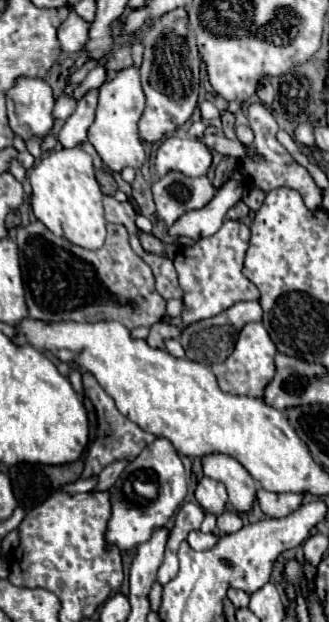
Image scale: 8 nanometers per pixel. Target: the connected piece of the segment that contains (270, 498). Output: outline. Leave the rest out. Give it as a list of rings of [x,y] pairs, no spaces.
[[[259,488],[257,490],[257,498],[259,498],[259,506],[261,510],[271,516],[271,518],[281,518],[291,514],[293,510],[297,510],[303,502],[303,494],[277,494],[277,492],[269,492]]]

